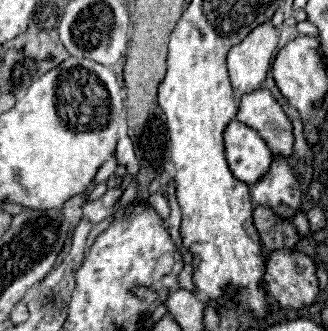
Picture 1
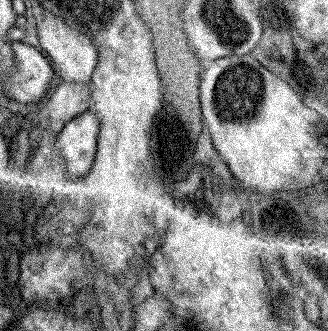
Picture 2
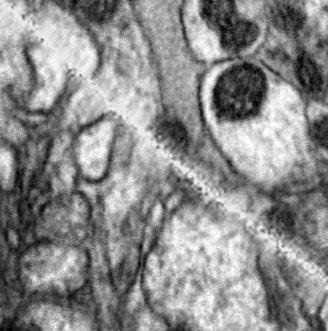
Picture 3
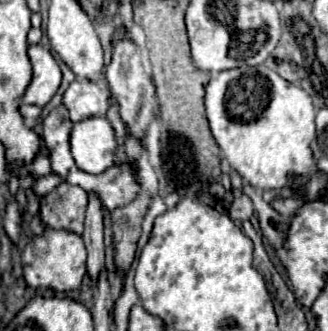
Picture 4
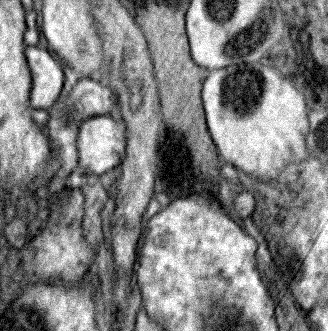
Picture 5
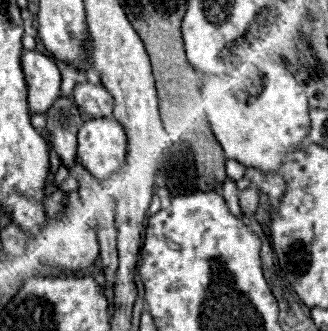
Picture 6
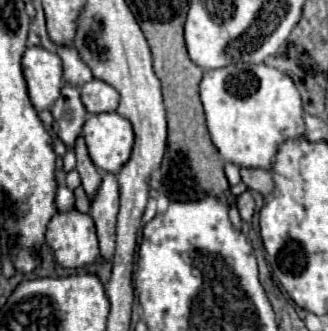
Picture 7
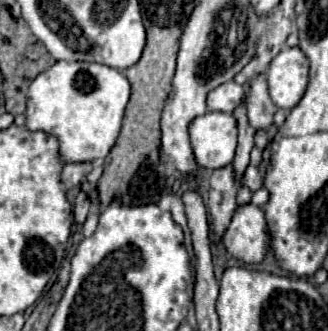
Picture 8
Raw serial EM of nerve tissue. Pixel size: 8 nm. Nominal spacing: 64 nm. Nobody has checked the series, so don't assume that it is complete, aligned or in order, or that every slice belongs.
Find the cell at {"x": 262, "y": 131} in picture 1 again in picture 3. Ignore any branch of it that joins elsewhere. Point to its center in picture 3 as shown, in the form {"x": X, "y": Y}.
{"x": 88, "y": 104}

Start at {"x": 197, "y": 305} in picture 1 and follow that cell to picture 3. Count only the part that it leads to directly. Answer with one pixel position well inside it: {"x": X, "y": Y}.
{"x": 149, "y": 330}

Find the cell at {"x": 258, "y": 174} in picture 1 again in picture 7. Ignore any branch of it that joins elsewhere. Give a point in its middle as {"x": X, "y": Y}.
{"x": 110, "y": 139}

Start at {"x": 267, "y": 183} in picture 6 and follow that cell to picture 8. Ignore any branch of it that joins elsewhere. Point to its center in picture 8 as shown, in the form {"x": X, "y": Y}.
{"x": 74, "y": 172}

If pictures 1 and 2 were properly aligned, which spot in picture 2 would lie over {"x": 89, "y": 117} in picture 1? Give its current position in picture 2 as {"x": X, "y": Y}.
{"x": 235, "y": 112}

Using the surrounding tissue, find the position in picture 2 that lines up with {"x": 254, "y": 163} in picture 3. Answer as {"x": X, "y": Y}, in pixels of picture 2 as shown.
{"x": 253, "y": 164}

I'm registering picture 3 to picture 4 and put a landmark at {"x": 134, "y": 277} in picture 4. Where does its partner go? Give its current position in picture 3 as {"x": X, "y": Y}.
{"x": 141, "y": 282}

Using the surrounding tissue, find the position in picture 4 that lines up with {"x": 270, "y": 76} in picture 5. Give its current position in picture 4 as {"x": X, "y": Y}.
{"x": 276, "y": 79}

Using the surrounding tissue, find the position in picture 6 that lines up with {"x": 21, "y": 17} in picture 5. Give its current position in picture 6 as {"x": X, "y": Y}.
{"x": 17, "y": 21}

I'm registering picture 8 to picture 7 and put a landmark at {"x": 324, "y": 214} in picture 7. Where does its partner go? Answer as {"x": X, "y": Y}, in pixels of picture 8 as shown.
{"x": 3, "y": 214}

